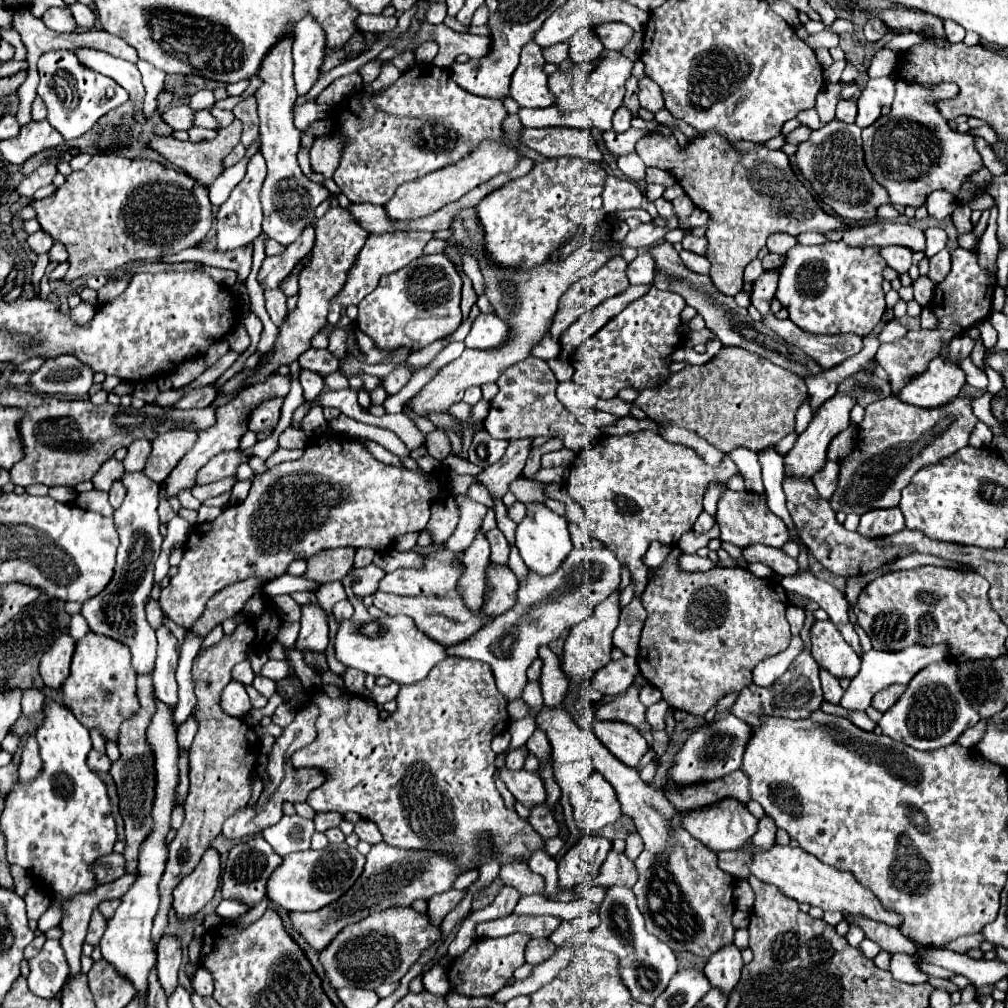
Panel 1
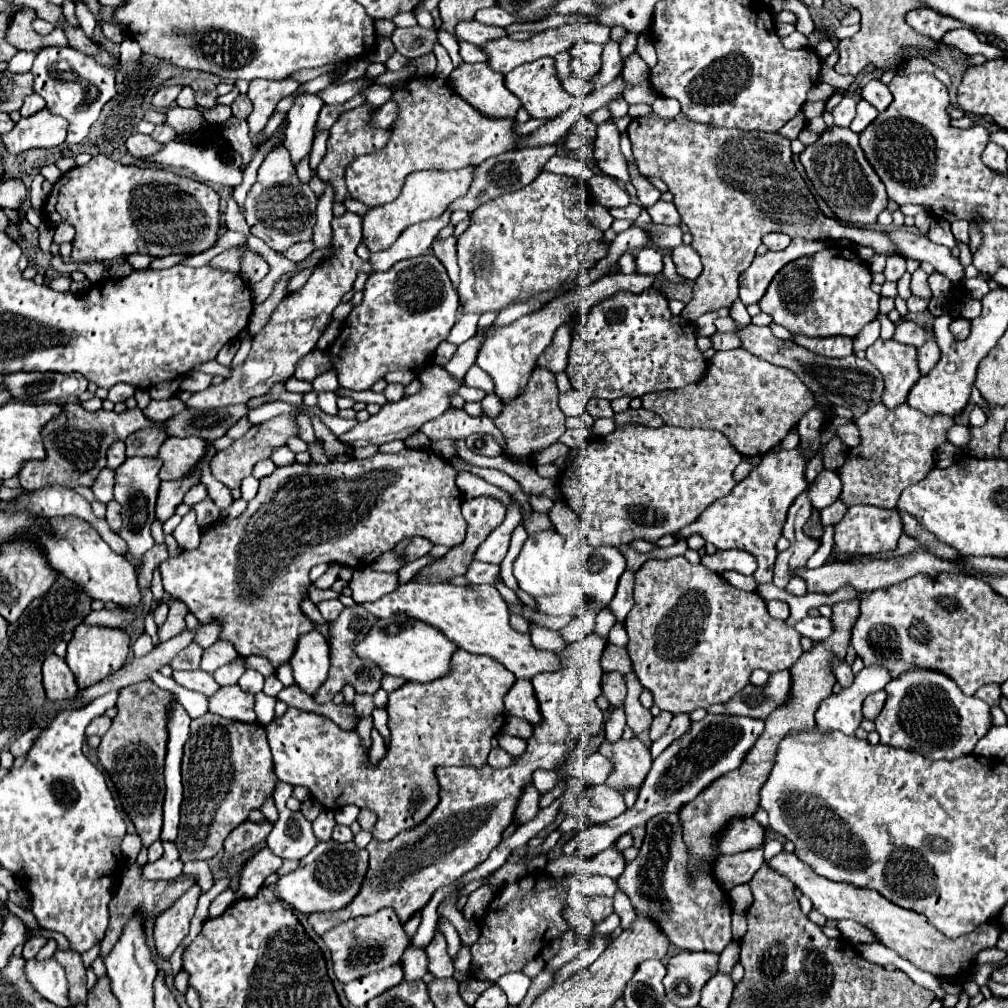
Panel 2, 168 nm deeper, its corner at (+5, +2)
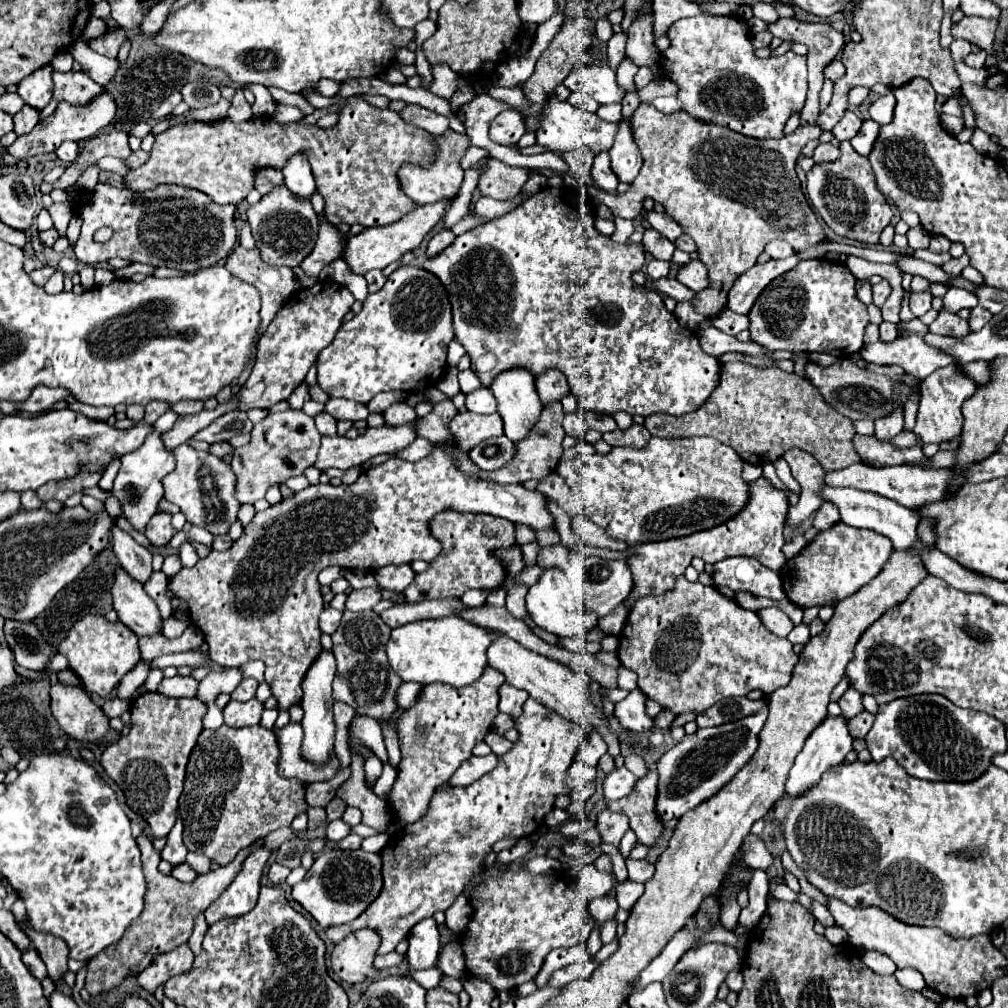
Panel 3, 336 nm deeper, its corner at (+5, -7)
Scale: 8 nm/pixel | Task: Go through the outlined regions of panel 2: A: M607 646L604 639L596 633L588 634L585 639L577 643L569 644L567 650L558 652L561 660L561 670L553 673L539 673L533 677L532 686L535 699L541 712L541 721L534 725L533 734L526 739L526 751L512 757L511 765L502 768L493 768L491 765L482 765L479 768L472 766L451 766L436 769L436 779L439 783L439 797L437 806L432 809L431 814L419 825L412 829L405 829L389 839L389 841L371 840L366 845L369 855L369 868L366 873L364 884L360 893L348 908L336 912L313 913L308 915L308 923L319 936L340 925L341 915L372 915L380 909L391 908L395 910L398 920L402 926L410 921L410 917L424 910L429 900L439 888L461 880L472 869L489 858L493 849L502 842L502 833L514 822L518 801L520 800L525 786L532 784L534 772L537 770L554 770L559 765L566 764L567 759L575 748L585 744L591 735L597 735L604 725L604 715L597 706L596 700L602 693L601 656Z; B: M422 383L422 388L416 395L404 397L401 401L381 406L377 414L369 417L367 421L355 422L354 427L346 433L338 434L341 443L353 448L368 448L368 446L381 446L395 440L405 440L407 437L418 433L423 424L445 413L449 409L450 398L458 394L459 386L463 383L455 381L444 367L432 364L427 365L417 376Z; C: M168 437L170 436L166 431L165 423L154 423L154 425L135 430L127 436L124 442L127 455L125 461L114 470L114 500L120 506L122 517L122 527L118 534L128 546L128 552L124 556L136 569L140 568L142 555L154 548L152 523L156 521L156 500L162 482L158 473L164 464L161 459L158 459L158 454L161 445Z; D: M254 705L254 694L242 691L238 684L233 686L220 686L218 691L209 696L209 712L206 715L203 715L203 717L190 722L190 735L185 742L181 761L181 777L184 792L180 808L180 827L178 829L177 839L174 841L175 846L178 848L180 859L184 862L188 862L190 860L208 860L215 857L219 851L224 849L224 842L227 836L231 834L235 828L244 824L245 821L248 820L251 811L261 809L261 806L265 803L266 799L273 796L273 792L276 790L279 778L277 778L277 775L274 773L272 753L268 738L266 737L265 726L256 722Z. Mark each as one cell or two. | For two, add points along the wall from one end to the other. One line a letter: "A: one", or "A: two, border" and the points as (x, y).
A: one
B: one
C: two, border (157, 456), (134, 455), (127, 457)
D: two, border (209, 712), (242, 722), (255, 722)

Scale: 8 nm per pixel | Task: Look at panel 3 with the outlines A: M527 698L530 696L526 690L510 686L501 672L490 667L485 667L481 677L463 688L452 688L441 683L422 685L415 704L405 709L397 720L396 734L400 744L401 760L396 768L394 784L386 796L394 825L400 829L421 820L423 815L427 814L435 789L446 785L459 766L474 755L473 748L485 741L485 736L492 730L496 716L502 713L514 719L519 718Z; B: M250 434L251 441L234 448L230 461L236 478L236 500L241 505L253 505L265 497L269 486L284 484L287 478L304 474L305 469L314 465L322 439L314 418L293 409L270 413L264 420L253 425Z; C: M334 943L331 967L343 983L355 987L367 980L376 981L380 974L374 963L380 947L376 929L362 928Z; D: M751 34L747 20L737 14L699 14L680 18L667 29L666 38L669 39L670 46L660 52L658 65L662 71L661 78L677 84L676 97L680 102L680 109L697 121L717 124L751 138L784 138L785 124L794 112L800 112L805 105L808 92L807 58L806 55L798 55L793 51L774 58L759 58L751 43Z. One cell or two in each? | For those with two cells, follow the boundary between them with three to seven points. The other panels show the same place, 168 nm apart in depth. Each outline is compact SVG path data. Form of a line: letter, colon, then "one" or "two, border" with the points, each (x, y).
A: two, border (506, 683), (498, 690), (497, 709), (499, 713)
B: one
C: one
D: one

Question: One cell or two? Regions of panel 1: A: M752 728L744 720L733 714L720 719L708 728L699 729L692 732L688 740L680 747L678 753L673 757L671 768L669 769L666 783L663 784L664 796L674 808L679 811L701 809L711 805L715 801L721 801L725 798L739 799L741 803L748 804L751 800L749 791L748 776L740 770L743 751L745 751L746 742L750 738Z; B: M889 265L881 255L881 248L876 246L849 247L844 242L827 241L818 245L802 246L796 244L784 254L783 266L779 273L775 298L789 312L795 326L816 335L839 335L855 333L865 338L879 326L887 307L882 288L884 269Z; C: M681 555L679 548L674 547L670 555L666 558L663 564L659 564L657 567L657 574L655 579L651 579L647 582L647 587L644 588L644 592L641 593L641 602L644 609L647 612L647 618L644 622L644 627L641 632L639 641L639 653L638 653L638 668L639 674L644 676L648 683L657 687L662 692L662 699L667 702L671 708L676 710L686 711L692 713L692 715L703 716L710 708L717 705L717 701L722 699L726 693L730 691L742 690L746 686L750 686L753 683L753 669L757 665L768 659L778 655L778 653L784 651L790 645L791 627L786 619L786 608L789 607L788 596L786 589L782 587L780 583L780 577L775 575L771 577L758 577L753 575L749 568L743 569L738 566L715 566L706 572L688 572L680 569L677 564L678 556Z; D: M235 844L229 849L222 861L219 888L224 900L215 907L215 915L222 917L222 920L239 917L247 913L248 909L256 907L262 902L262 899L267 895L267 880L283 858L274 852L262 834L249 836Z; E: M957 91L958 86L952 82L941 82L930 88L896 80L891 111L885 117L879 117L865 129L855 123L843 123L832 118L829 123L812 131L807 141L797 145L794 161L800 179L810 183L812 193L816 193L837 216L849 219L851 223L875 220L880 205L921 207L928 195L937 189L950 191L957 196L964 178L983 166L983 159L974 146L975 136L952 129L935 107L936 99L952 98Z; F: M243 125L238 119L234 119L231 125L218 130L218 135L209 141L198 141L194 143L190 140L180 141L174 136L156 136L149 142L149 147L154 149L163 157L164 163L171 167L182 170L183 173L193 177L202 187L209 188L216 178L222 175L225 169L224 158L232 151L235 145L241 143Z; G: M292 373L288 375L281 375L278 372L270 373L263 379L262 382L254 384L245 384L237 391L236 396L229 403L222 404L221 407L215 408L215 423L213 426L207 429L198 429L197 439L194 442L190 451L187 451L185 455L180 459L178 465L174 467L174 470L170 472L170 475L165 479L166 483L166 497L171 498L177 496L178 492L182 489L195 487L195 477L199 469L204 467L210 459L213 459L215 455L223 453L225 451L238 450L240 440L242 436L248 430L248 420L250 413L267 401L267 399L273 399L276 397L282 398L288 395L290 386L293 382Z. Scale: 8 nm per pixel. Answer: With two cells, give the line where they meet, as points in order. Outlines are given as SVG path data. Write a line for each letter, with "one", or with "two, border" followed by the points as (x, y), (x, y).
A: two, border (739, 770), (734, 770), (711, 780), (697, 781), (690, 784), (679, 784), (668, 776)
B: one
C: one
D: two, border (224, 900), (236, 900), (248, 908)
E: two, border (863, 129), (860, 132), (860, 137), (864, 164), (871, 176), (886, 191), (891, 203)
F: one
G: one

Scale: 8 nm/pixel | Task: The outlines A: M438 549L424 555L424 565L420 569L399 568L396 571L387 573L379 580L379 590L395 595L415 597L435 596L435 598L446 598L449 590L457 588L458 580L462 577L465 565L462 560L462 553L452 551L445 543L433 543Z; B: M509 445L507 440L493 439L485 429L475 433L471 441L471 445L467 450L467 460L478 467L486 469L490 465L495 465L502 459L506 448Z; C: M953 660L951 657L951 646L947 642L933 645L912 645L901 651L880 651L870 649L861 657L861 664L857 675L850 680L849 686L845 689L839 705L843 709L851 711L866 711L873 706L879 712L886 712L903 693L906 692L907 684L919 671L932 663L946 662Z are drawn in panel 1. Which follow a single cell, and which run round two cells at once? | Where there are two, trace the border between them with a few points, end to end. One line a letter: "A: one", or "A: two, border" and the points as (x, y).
A: one
B: one
C: two, border (906, 684), (892, 683), (885, 686), (871, 699), (871, 705)

